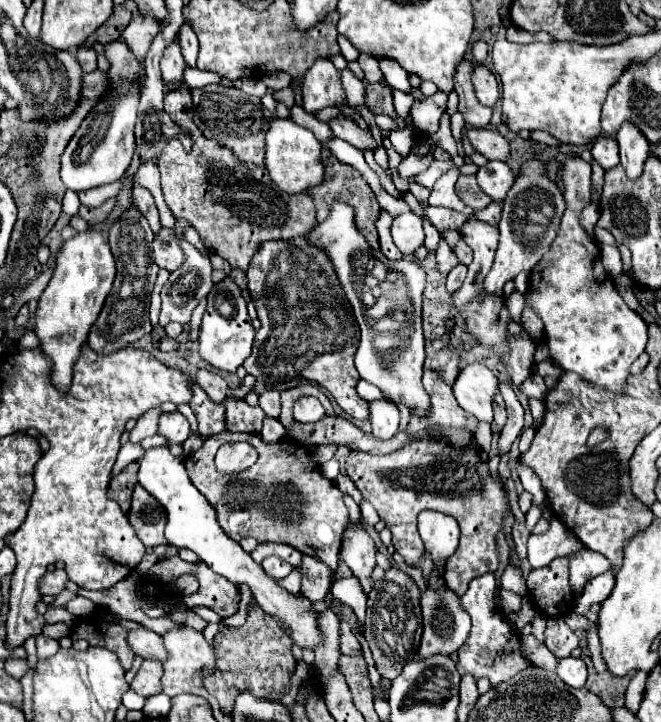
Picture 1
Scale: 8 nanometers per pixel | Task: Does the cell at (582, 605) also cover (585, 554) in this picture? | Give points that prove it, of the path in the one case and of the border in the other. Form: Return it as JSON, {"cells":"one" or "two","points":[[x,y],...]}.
{"cells":"two","points":[[575,598],[582,595],[584,587],[594,577],[611,570]]}

